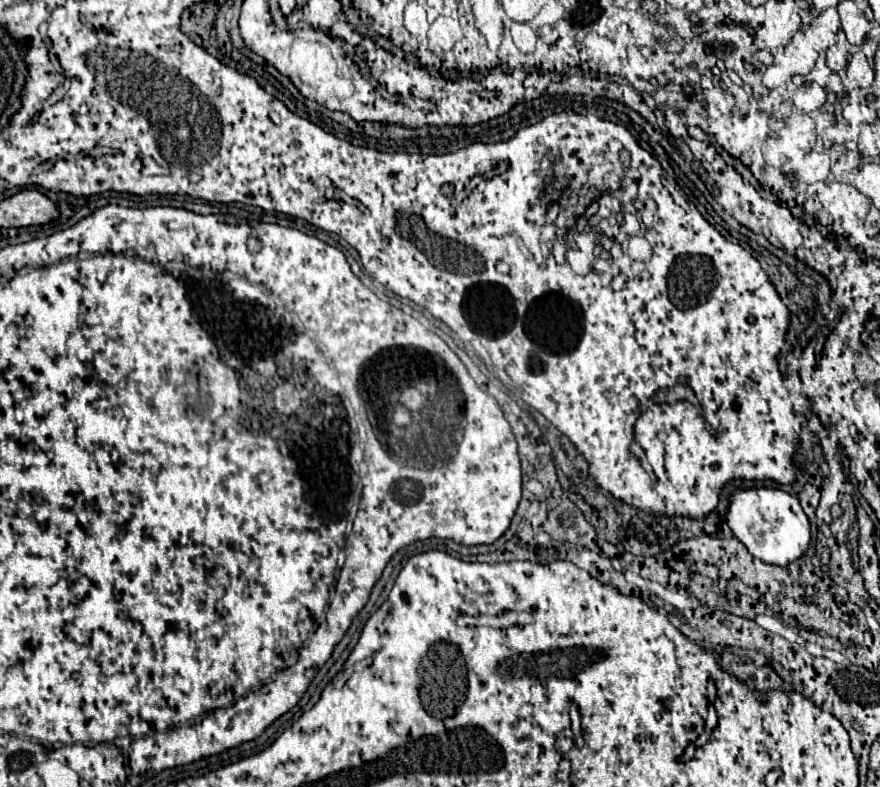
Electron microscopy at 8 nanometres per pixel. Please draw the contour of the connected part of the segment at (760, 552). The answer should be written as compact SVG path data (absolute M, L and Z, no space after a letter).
M763 486L733 492L727 512L727 524L733 530L735 538L739 538L747 546L747 550L765 564L789 566L807 552L811 542L809 520L799 500L777 488Z

